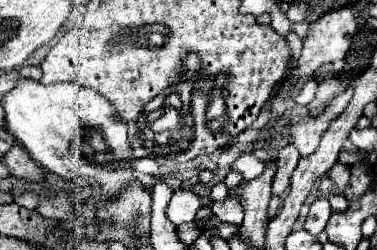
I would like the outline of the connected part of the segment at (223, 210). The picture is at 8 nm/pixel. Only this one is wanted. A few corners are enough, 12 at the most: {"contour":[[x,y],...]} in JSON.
{"contour":[[237,194],[213,202],[211,210],[223,222],[243,222]]}

